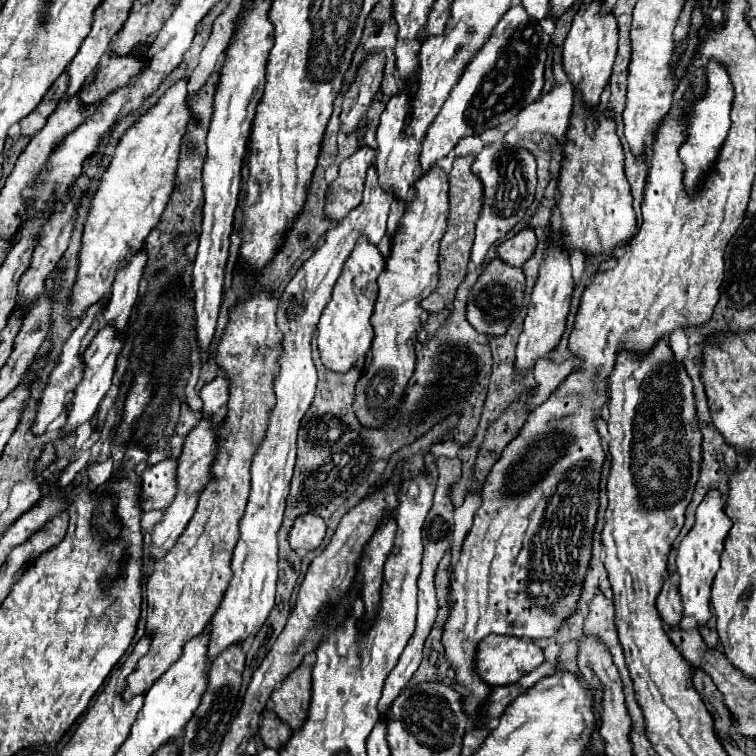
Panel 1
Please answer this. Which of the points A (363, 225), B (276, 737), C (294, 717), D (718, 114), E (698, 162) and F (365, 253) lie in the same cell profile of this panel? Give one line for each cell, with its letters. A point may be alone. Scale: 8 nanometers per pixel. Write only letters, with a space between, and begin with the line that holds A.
A
B
C
D E
F

